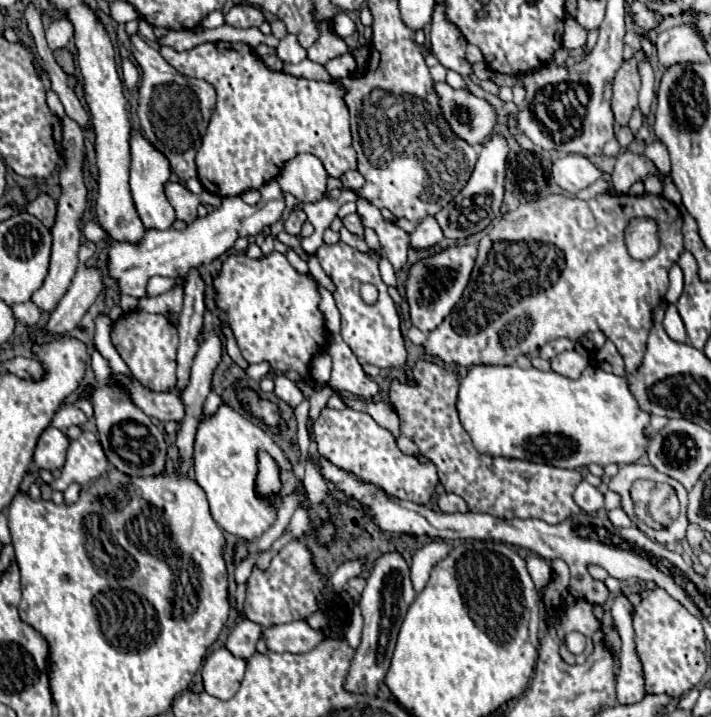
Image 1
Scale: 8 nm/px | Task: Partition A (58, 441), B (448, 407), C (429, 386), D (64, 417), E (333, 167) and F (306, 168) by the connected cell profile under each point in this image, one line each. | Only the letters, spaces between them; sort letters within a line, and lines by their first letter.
A
B C
D
E
F

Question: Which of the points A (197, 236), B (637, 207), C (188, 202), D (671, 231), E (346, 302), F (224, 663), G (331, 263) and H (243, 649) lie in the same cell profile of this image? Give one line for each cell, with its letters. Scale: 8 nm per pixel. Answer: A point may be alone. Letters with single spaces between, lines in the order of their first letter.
A
B D
C
E G
F
H

